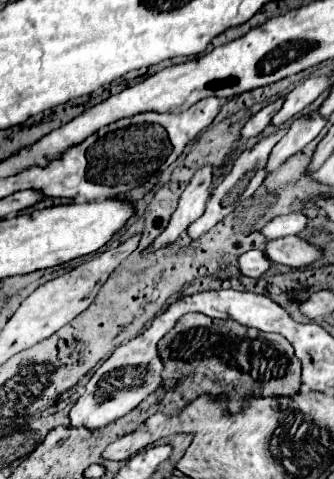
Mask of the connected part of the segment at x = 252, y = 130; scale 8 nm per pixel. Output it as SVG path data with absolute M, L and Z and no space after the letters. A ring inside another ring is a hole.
M280 97L280 99L276 99L276 101L272 101L272 103L268 103L264 109L260 109L254 117L250 117L250 121L244 125L244 129L242 129L242 137L240 137L240 141L246 141L248 137L256 137L256 135L260 135L268 125L270 125L270 121L272 121L272 117L280 111L280 107L284 105L284 97Z

